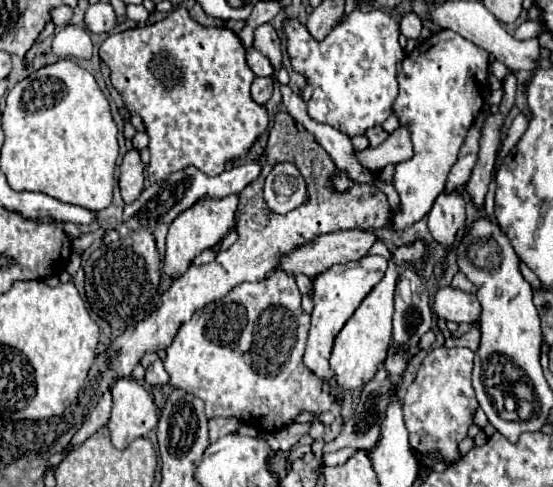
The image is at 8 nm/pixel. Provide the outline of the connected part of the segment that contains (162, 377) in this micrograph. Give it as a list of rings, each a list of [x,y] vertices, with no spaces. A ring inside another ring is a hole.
[[[159,358],[147,368],[145,382],[151,384],[151,386],[165,386],[165,384],[169,382],[169,374],[167,374],[167,370],[163,368],[163,362],[161,362]]]

